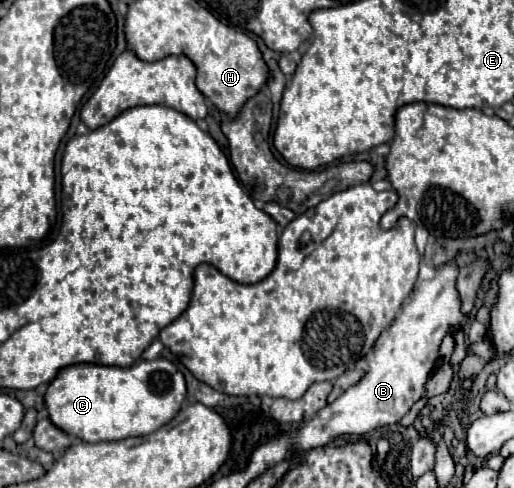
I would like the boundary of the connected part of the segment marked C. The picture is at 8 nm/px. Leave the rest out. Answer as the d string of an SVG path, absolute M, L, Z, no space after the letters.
M165 358L139 360L139 364L127 368L83 362L65 366L57 372L57 376L47 386L45 406L49 410L49 420L65 434L81 438L83 442L103 442L103 440L123 440L129 436L143 436L161 428L179 412L185 394L187 388L183 374L179 374L179 368Z

